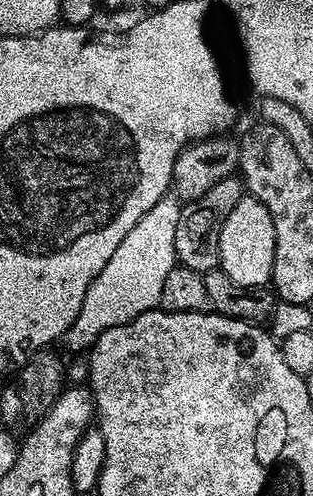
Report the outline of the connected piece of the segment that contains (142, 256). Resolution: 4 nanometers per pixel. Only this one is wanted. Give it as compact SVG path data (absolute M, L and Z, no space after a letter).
M168 196L157 200L157 204L153 204L153 208L149 208L149 212L145 212L145 216L133 224L129 236L121 240L109 264L105 264L93 284L89 284L81 312L65 335L69 349L90 351L101 332L132 322L137 316L159 306L161 288L165 288L165 276L169 276L171 269L177 265L175 237L180 209L180 199Z

